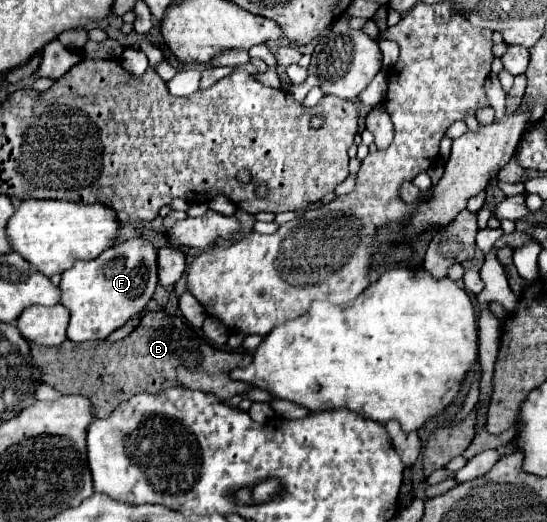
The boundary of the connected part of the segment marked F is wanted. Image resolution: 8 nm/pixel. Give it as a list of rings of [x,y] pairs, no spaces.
[[[143,237],[113,245],[93,261],[75,263],[59,285],[61,303],[71,311],[67,339],[75,343],[107,339],[149,303],[157,283],[157,249]]]

